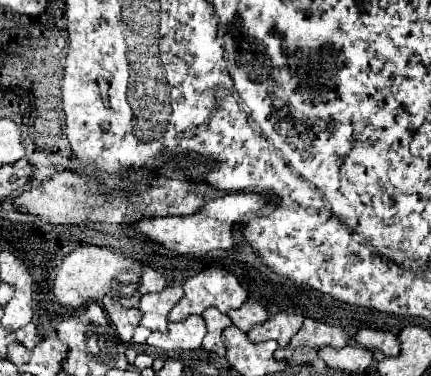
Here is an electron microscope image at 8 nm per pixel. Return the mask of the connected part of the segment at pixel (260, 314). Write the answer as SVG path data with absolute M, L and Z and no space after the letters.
M246 302L238 310L230 310L228 318L236 328L240 328L242 332L248 332L252 326L264 322L268 318L268 312L260 302Z

